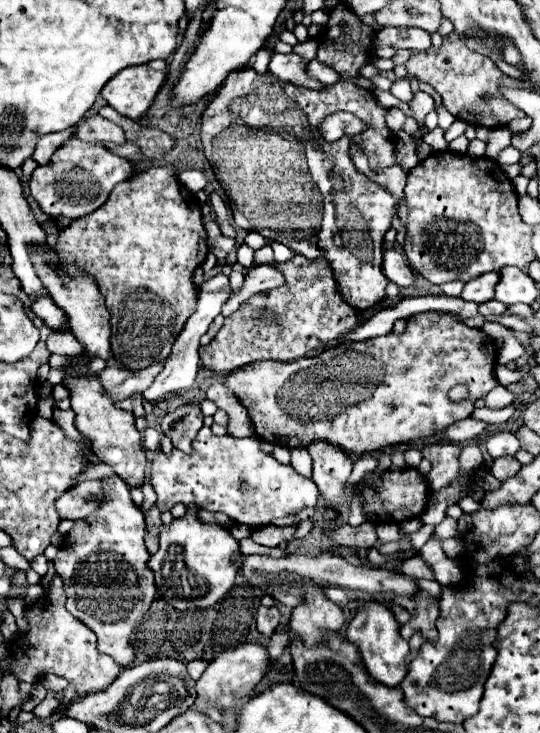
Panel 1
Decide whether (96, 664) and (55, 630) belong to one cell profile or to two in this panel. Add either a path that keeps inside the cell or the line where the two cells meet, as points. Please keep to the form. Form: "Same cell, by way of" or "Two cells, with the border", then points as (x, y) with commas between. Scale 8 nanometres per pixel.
Same cell, by way of (75, 647)

